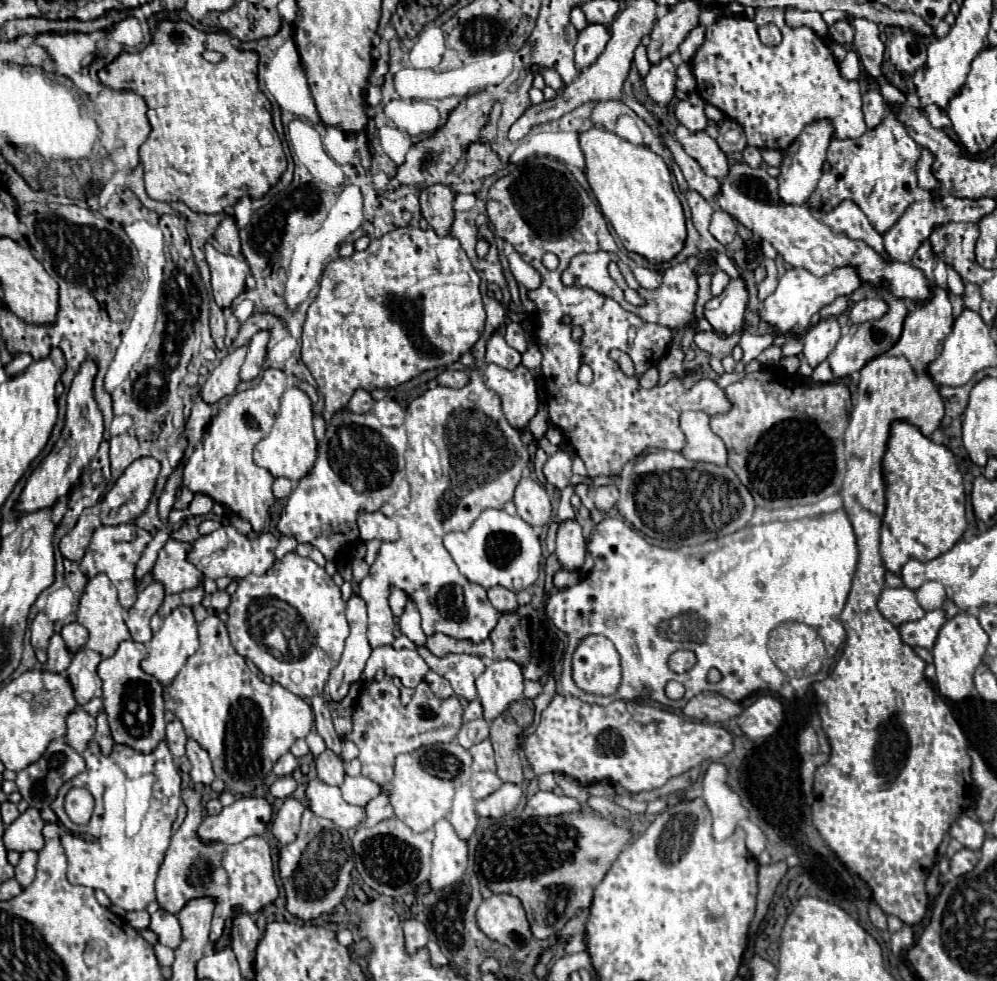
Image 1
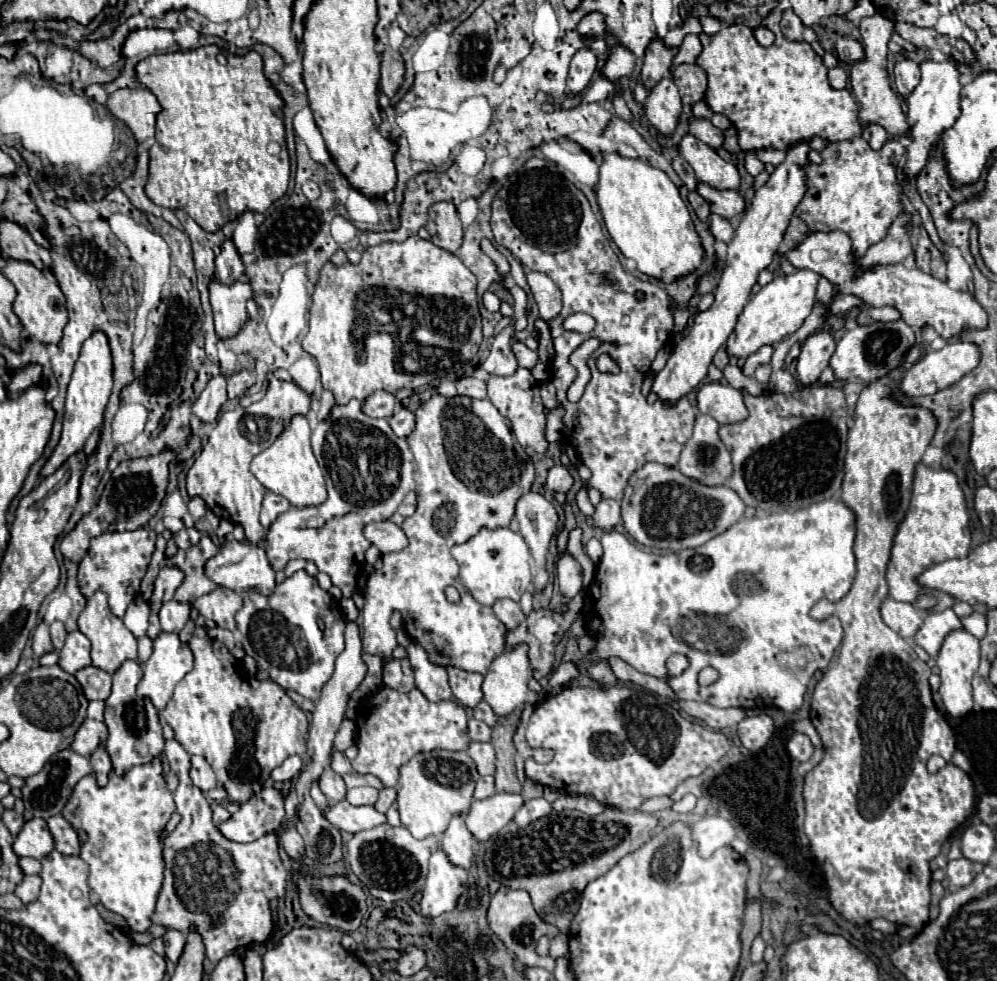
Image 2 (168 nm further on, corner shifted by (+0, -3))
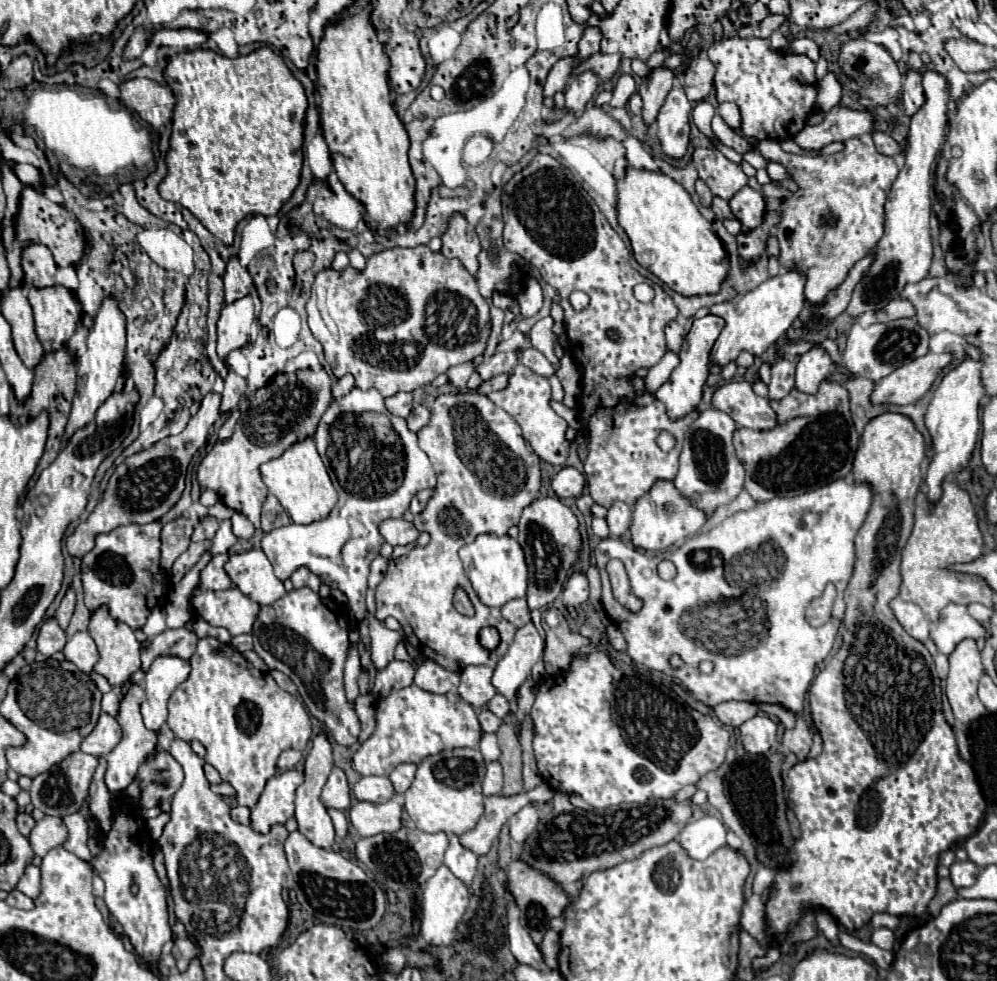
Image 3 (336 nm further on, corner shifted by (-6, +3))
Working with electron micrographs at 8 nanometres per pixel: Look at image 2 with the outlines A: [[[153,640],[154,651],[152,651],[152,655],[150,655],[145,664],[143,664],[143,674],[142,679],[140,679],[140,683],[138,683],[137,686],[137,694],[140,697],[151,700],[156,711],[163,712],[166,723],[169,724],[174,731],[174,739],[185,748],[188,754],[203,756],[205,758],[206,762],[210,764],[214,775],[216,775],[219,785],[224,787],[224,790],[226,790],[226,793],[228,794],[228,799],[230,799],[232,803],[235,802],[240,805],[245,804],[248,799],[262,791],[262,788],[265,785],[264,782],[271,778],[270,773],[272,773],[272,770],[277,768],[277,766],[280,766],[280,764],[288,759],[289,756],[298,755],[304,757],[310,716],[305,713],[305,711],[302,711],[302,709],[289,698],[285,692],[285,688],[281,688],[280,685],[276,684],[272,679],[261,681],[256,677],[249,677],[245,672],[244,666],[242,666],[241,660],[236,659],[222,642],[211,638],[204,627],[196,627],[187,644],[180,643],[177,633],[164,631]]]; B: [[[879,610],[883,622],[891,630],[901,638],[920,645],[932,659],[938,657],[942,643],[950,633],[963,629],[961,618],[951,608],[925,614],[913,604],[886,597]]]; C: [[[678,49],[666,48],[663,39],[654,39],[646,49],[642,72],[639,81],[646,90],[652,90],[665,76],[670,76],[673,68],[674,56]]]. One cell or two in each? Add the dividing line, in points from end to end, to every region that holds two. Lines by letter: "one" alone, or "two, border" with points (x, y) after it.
A: two, border (187, 644), (193, 657), (191, 670), (173, 688), (172, 695), (163, 711)
B: two, border (926, 614), (912, 639), (913, 641)
C: one

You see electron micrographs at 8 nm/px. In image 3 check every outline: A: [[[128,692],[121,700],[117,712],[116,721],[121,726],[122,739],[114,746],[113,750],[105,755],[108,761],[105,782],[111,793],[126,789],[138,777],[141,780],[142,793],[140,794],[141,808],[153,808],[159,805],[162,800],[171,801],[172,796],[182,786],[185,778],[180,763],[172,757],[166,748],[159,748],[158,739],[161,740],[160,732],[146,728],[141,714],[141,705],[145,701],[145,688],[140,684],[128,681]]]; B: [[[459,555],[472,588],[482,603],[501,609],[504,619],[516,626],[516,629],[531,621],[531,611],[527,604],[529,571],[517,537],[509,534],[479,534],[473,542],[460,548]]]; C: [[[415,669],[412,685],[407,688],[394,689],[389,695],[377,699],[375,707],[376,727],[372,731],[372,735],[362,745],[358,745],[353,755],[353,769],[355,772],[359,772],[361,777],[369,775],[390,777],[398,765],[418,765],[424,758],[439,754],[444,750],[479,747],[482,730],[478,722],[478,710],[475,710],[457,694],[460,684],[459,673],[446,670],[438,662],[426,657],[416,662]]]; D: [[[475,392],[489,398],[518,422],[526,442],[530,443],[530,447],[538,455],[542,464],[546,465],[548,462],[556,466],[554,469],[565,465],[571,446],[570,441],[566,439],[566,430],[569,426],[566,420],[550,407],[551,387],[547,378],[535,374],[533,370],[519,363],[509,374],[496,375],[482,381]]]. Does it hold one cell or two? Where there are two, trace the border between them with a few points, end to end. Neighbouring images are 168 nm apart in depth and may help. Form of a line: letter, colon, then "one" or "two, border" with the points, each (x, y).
A: two, border (158, 747), (139, 766), (136, 772), (137, 776)
B: two, border (526, 597), (512, 598), (500, 608)
C: two, border (413, 684), (416, 683), (434, 693), (456, 693)
D: two, border (510, 373), (506, 379), (505, 386), (493, 391), (487, 397)

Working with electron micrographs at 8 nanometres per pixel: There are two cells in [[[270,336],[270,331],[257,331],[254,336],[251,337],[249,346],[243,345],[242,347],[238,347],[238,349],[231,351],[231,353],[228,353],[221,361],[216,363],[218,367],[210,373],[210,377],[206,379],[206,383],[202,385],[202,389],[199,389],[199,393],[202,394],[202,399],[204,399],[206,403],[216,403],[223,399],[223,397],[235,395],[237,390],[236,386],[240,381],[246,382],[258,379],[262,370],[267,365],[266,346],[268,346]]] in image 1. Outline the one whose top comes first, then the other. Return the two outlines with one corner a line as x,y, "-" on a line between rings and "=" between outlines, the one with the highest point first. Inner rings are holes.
260,330
251,337
244,364
240,368
241,381
256,380
266,367
266,350
270,339
270,331
=
243,345
228,353
216,363
216,369
210,373
206,383
199,389
206,403
216,403
223,397
235,395
236,386
240,383
240,368
244,364
247,346

